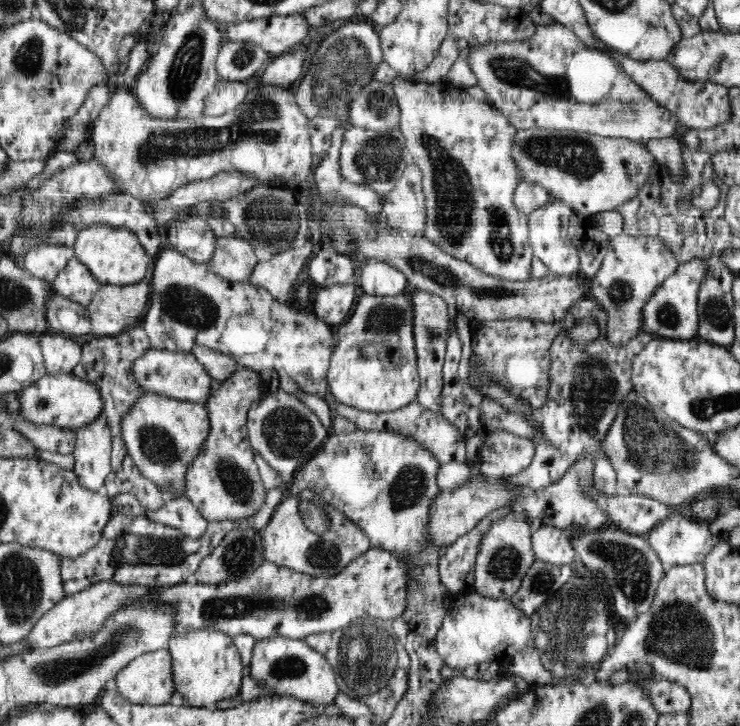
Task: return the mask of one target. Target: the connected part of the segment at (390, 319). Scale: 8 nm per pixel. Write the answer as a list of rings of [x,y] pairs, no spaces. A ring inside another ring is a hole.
[[[360,292],[360,298],[348,321],[342,324],[327,373],[329,391],[334,400],[356,410],[372,413],[394,412],[414,403],[420,377],[413,334],[413,303],[407,292],[398,296],[370,296]]]

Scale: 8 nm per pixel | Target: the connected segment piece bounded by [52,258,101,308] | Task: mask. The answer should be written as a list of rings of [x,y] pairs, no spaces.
[[[78,259],[68,260],[52,283],[55,293],[64,295],[70,301],[88,307],[92,298],[100,291],[101,284]]]

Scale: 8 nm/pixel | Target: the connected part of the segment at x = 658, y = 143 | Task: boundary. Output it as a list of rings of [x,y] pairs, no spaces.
[[[678,136],[653,138],[645,143],[647,149],[658,164],[664,165],[674,181],[685,179],[684,161],[681,160],[683,143]]]

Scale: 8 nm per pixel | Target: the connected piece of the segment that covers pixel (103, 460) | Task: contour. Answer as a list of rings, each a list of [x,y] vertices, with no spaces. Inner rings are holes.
[[[105,414],[75,433],[73,471],[78,482],[91,491],[105,486],[111,470],[112,431]]]

